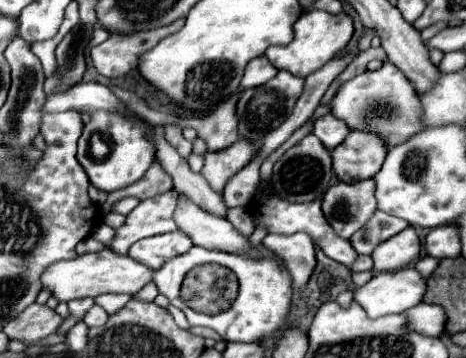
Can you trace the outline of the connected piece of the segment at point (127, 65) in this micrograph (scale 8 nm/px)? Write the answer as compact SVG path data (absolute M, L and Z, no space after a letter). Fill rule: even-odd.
M184 19L174 21L168 27L154 31L138 31L134 35L110 35L104 43L90 49L96 71L106 79L124 77L138 67L140 55L150 51L160 39L176 33L184 25Z

